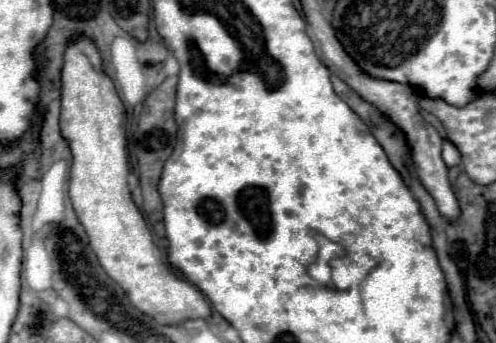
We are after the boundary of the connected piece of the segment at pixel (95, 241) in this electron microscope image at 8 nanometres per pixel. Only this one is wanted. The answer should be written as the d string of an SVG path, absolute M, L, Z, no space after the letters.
M88 39L72 41L64 55L64 69L62 69L62 115L60 115L60 129L62 135L70 143L72 151L72 169L70 169L70 201L72 207L84 225L84 231L90 239L90 247L98 257L98 263L108 273L112 281L116 281L122 291L126 293L128 301L146 317L154 319L158 325L180 325L188 319L210 319L212 311L204 295L186 279L176 277L164 263L162 253L152 241L152 235L140 215L138 207L134 205L130 191L128 191L128 157L126 157L126 109L114 89L112 79L100 67L102 59Z

